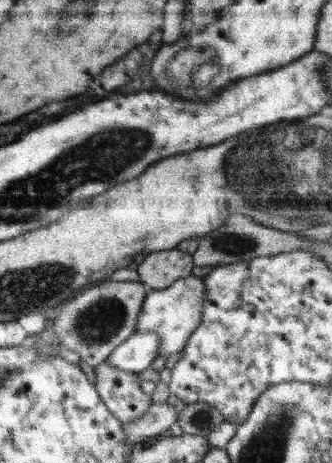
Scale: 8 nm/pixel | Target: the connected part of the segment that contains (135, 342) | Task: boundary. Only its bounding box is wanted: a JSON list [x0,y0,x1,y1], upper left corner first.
[106,333,158,373]

